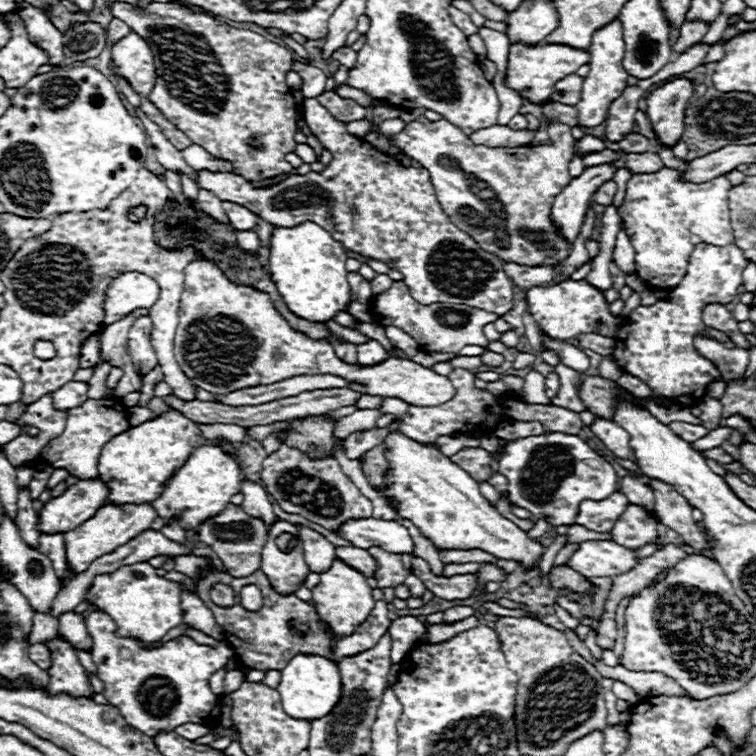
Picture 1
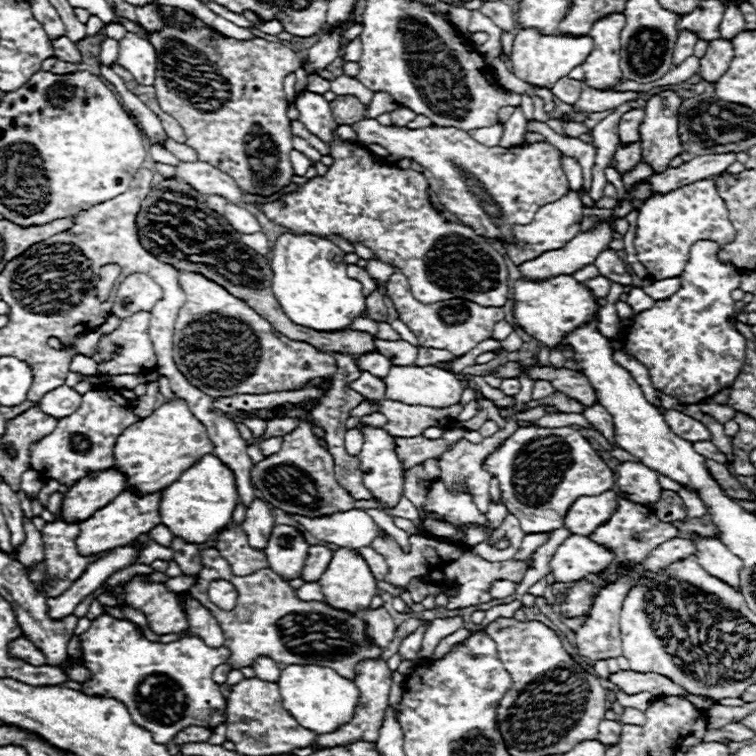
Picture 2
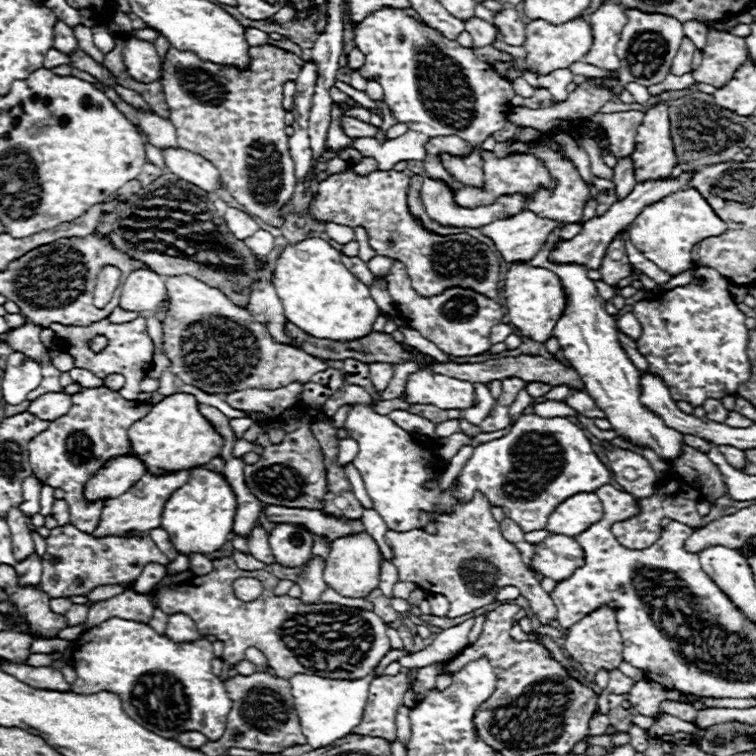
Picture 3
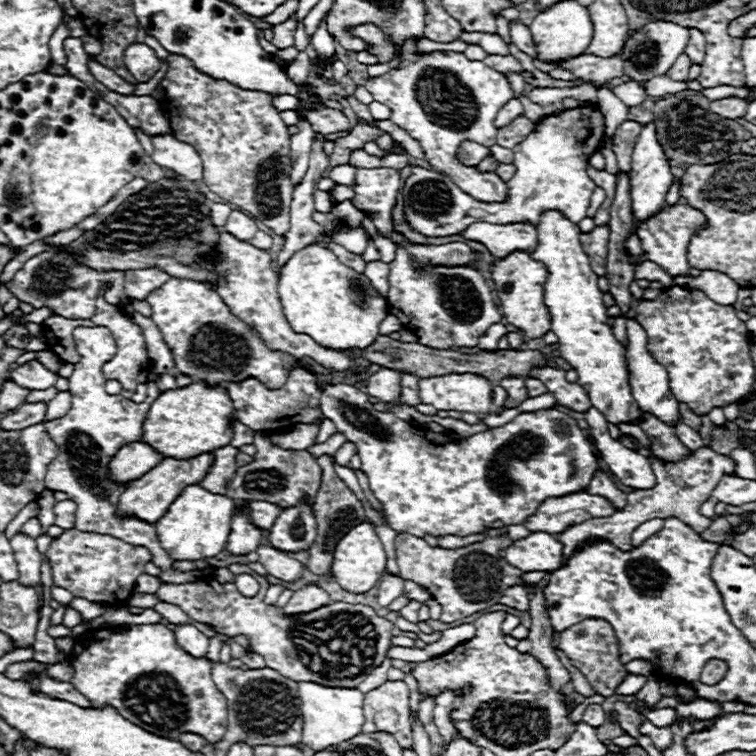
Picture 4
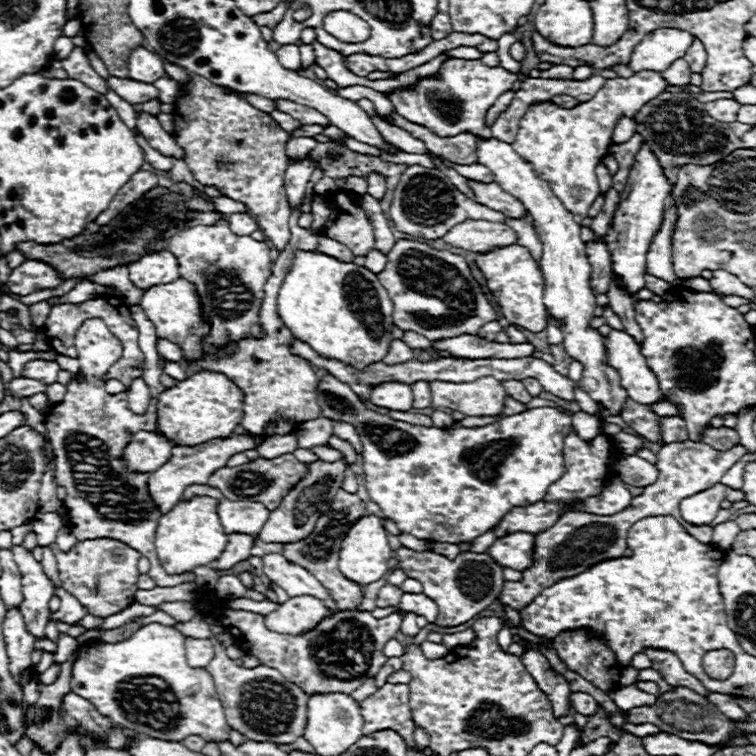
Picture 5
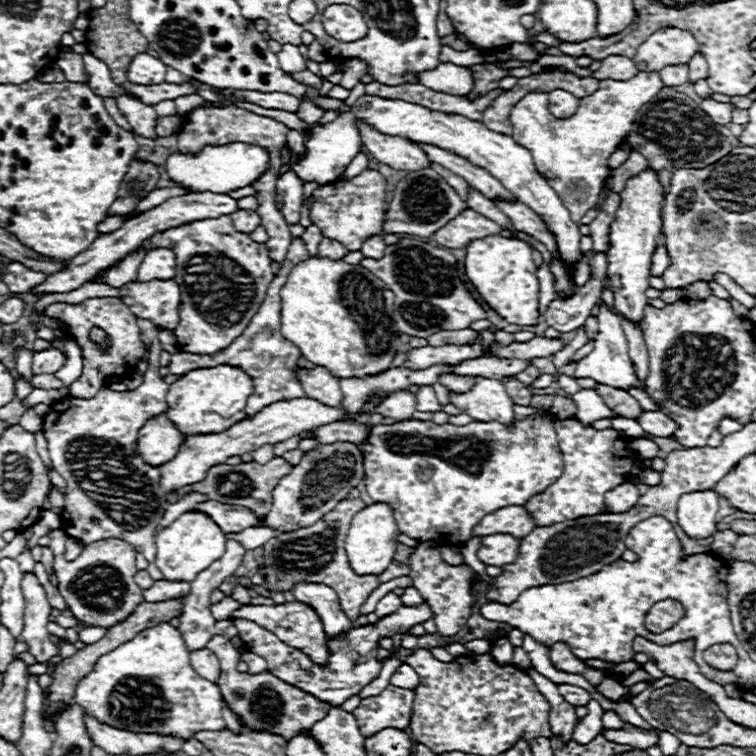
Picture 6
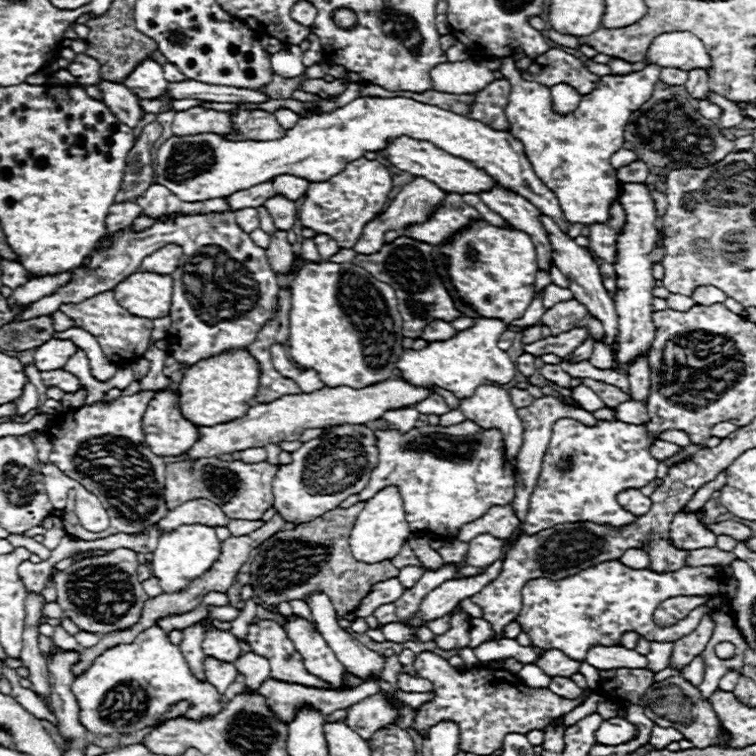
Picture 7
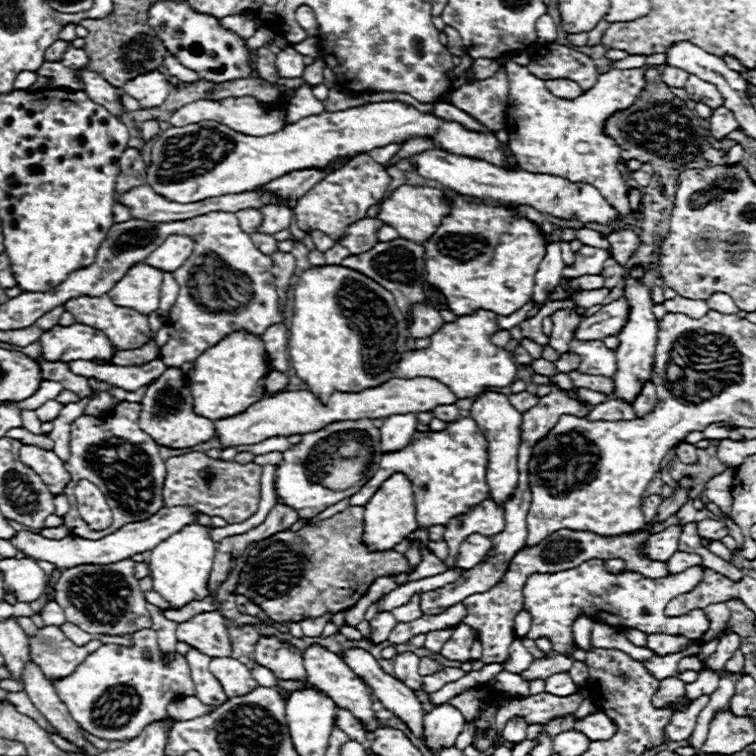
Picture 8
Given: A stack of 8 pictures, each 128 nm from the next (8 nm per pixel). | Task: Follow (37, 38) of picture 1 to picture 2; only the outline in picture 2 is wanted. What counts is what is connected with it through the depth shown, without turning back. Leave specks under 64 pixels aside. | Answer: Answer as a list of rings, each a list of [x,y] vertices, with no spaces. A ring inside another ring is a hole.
[[[60,36],[56,40],[52,40],[52,46],[54,46],[54,56],[58,60],[64,60],[64,62],[82,62],[82,56],[76,48],[76,44],[66,38],[66,36]]]

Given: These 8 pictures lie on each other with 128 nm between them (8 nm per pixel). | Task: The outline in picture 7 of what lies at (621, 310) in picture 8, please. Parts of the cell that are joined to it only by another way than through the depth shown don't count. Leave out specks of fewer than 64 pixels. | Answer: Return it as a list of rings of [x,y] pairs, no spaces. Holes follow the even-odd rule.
[[[574,328],[574,330],[558,334],[558,336],[550,336],[550,338],[532,342],[532,344],[524,344],[522,350],[528,354],[534,354],[534,356],[542,356],[542,354],[568,356],[584,342],[586,334],[588,334],[588,328]]]

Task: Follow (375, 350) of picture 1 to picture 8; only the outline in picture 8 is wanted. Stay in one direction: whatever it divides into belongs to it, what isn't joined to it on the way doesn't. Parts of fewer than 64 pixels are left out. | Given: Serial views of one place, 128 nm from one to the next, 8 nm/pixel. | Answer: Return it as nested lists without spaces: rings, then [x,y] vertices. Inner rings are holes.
[[[394,414],[394,416],[386,418],[380,428],[382,452],[402,450],[414,436],[416,424],[418,424],[416,414]]]

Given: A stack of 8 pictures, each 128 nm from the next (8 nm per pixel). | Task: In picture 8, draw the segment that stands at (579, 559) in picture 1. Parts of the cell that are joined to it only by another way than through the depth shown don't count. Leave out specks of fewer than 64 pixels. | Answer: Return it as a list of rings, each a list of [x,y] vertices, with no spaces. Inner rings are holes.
[[[472,534],[470,538],[466,538],[466,542],[462,542],[456,566],[464,568],[464,570],[470,570],[472,566],[476,566],[484,560],[484,556],[488,554],[490,548],[492,548],[490,538],[482,536],[482,534]]]

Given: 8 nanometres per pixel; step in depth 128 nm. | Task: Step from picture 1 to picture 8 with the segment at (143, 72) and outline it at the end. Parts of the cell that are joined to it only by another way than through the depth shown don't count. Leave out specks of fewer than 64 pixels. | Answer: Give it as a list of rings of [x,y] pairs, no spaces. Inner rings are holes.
[[[152,70],[148,74],[140,74],[126,82],[122,90],[136,98],[142,108],[156,108],[160,106],[168,96],[168,80],[158,70]]]

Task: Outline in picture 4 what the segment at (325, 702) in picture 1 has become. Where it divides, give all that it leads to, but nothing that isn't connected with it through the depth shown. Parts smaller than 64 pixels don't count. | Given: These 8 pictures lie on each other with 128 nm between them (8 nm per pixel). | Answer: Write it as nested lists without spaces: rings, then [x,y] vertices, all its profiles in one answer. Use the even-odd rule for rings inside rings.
[[[298,682],[298,694],[302,700],[300,712],[304,720],[302,742],[310,746],[312,750],[318,752],[328,746],[338,746],[340,742],[350,740],[362,732],[364,694],[358,688],[330,688],[330,686],[322,686],[316,682]]]

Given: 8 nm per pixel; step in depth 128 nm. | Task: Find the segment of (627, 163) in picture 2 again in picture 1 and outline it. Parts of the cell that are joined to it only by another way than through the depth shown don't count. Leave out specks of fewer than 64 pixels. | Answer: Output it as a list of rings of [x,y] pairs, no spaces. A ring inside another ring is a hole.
[[[636,132],[626,134],[618,144],[620,144],[620,150],[626,152],[626,154],[628,154],[628,152],[642,154],[642,152],[648,152],[648,150],[650,150],[650,142],[648,142],[648,138],[642,136],[642,134],[636,134]]]

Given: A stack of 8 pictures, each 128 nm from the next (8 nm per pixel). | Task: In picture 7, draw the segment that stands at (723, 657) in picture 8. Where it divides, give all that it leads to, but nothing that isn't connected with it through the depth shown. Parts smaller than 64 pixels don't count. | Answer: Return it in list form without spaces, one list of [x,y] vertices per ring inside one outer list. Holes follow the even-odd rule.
[[[620,560],[602,562],[590,570],[582,570],[576,576],[562,580],[534,578],[522,590],[522,610],[518,612],[516,622],[522,626],[532,640],[532,646],[544,650],[562,650],[566,656],[582,662],[586,652],[592,646],[620,646],[620,638],[624,632],[638,632],[650,642],[674,642],[696,630],[704,614],[710,614],[714,620],[714,632],[710,642],[706,644],[704,658],[704,680],[698,686],[702,696],[708,698],[716,688],[720,678],[728,670],[742,672],[744,668],[744,650],[746,644],[730,616],[730,606],[720,596],[720,578],[722,572],[716,566],[686,566],[676,572],[654,572],[650,568],[634,570],[624,566]],[[672,596],[712,596],[712,600],[698,611],[691,611],[688,618],[676,622],[668,628],[658,628],[652,620],[654,608]],[[718,642],[732,642],[736,646],[736,656],[730,660],[720,660],[714,654],[714,646]]]

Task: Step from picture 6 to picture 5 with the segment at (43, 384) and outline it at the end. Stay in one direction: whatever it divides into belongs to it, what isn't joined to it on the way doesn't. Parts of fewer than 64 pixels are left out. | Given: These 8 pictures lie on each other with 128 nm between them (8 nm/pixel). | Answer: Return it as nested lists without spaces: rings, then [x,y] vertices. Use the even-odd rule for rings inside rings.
[[[12,378],[6,386],[6,394],[14,396],[14,398],[28,398],[28,396],[34,396],[38,392],[44,392],[46,386],[42,386],[40,382],[34,382],[30,378]]]

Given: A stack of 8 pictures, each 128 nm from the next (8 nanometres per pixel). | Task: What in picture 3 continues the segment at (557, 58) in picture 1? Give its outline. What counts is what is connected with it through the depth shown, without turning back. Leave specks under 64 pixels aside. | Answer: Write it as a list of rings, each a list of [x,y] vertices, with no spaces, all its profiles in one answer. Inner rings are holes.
[[[574,18],[560,26],[548,24],[544,20],[532,20],[530,24],[526,24],[526,42],[524,42],[526,58],[524,60],[526,60],[528,70],[532,70],[534,74],[546,76],[554,70],[568,68],[570,64],[574,64],[582,56],[586,56],[590,46],[592,46],[592,30],[584,18]]]

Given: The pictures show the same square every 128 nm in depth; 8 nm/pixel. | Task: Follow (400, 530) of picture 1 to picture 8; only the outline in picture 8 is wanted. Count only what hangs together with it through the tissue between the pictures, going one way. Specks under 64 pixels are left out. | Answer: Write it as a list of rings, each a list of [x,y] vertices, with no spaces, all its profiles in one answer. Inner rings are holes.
[[[172,506],[172,508],[162,508],[158,514],[154,514],[154,518],[142,520],[142,522],[130,522],[126,526],[122,526],[120,530],[116,530],[114,534],[108,534],[102,540],[86,540],[80,536],[68,536],[64,540],[48,540],[42,538],[40,534],[30,534],[30,532],[18,532],[16,538],[12,538],[10,542],[18,548],[18,550],[26,550],[26,554],[34,560],[46,560],[52,562],[58,568],[70,568],[70,566],[80,566],[80,564],[106,564],[106,562],[118,562],[122,558],[134,556],[138,552],[146,552],[152,550],[154,546],[158,546],[158,542],[170,538],[170,534],[176,534],[178,530],[182,530],[184,526],[188,526],[190,522],[196,522],[196,508],[192,506]]]

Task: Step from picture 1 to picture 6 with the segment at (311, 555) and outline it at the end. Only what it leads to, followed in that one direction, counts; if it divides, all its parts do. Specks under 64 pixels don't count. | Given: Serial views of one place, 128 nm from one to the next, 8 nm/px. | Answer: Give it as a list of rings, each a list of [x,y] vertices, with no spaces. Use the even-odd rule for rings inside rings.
[[[294,600],[294,602],[284,602],[274,606],[244,606],[232,614],[232,620],[234,618],[254,618],[254,622],[274,632],[288,646],[302,646],[302,650],[310,650],[310,658],[314,658],[314,662],[326,662],[326,646],[322,646],[326,632],[324,632],[322,620],[316,614],[316,610],[304,602]]]

